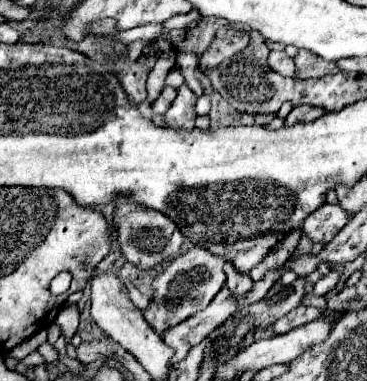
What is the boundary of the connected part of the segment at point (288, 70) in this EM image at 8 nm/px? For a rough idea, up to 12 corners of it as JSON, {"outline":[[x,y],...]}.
{"outline":[[271,51],[267,63],[283,77],[293,77],[295,65],[285,51]]}

